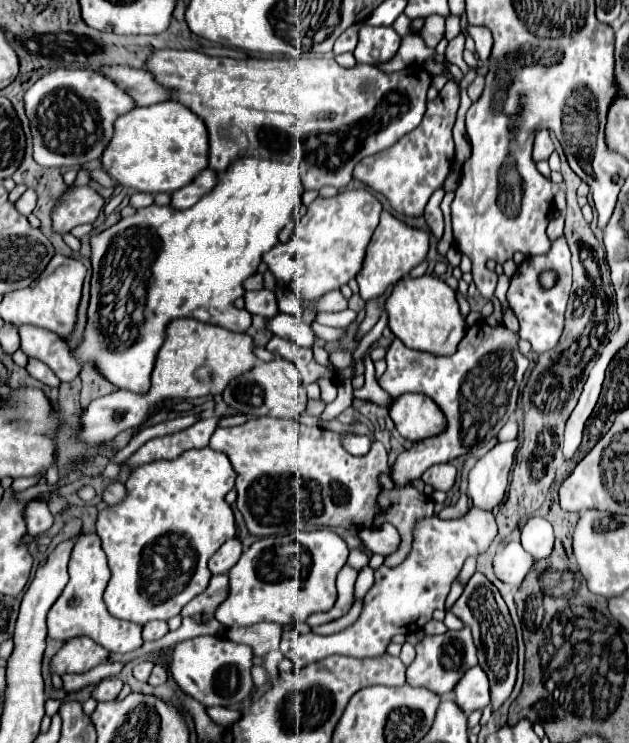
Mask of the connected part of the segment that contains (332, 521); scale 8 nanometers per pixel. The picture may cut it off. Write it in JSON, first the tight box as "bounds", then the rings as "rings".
{"bounds":[209,417,433,567],"rings":[[[259,417],[255,421],[247,421],[239,427],[219,427],[211,439],[209,447],[219,453],[225,453],[237,473],[237,509],[241,511],[249,533],[257,537],[281,535],[291,531],[313,531],[321,527],[343,527],[343,529],[365,529],[379,527],[383,523],[391,523],[399,535],[401,543],[397,551],[391,555],[391,567],[399,565],[409,553],[409,545],[413,541],[413,525],[421,517],[431,517],[433,499],[419,493],[413,485],[399,487],[395,485],[391,491],[383,489],[379,483],[379,475],[391,475],[388,463],[388,452],[380,442],[375,442],[367,455],[355,457],[341,447],[339,433],[325,431],[319,427],[303,425],[289,419],[271,419]]]}

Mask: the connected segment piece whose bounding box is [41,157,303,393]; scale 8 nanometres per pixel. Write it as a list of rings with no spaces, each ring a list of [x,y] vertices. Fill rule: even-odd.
[[[243,157],[235,159],[225,171],[219,171],[215,187],[193,207],[177,210],[171,206],[149,205],[139,209],[133,217],[125,217],[111,229],[91,237],[93,279],[85,341],[77,351],[71,351],[55,333],[41,329],[41,361],[49,365],[61,381],[73,381],[83,363],[95,361],[103,377],[119,389],[145,393],[149,389],[155,357],[165,339],[167,321],[191,317],[245,333],[251,325],[251,315],[245,309],[235,309],[233,301],[245,293],[243,281],[257,271],[263,253],[279,243],[277,235],[291,221],[295,205],[301,203],[301,195],[303,183],[297,163]]]

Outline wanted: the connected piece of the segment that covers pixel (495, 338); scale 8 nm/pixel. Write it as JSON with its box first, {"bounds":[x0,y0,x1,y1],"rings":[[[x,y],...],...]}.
{"bounds":[377,319,529,485],"rings":[[[485,319],[477,321],[475,325],[467,327],[457,351],[453,355],[431,355],[431,353],[423,353],[423,351],[415,351],[405,347],[401,341],[393,341],[389,347],[389,355],[385,357],[387,361],[387,369],[385,373],[377,379],[379,387],[383,391],[387,391],[391,397],[399,397],[403,393],[425,393],[427,397],[431,397],[439,409],[443,411],[445,419],[447,419],[447,427],[443,429],[443,433],[431,437],[431,439],[423,439],[413,443],[413,447],[409,451],[403,451],[395,465],[393,465],[393,479],[399,485],[407,485],[413,479],[419,479],[421,473],[425,469],[429,469],[431,465],[437,463],[449,463],[465,453],[471,453],[471,449],[479,449],[487,443],[487,439],[493,439],[499,429],[505,425],[505,421],[509,419],[509,415],[515,411],[517,399],[519,399],[519,385],[517,381],[523,381],[523,375],[529,367],[529,359],[519,351],[519,335],[511,329],[507,329],[505,325],[487,325]]]}

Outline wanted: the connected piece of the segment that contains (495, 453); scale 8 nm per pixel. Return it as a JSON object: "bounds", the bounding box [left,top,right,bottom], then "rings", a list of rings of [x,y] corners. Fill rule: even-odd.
{"bounds":[469,441,519,509],"rings":[[[519,441],[497,443],[489,453],[485,453],[469,473],[469,495],[473,505],[479,509],[493,509],[503,501],[509,471],[515,461],[515,451]]]}

